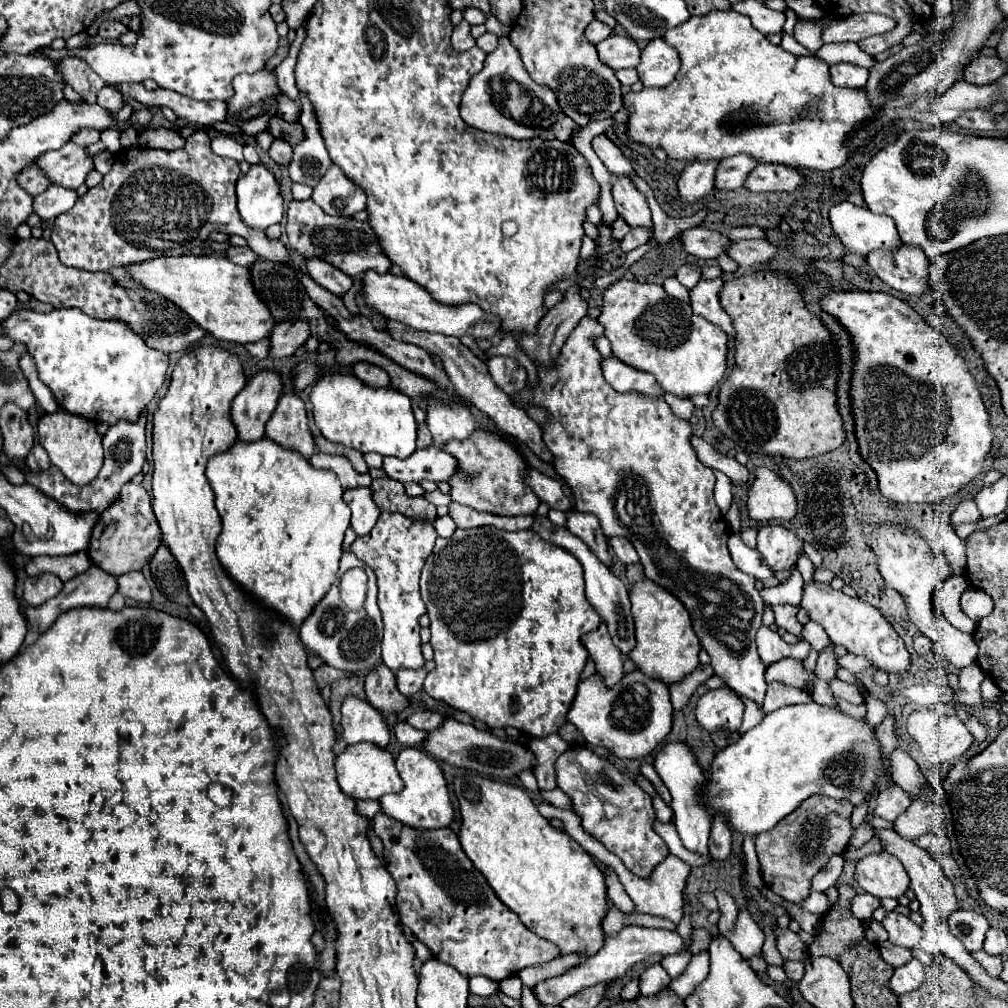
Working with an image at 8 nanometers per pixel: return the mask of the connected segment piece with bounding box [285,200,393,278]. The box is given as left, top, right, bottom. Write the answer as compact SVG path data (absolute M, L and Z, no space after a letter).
M293 200L287 210L287 224L285 232L289 238L289 246L295 248L301 256L319 256L327 260L329 264L335 264L345 274L357 278L365 274L367 270L375 270L377 274L387 274L393 266L387 256L381 250L379 238L375 238L373 228L369 222L359 222L355 218L339 218L339 216L327 216L313 200Z

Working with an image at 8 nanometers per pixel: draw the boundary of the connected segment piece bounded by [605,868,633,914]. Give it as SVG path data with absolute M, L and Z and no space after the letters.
M609 868L609 872L605 872L605 880L607 880L607 890L609 890L609 898L615 904L615 908L623 910L623 914L631 914L633 912L633 902L627 896L625 888L621 886L621 882L617 880L617 874L613 872L613 868Z

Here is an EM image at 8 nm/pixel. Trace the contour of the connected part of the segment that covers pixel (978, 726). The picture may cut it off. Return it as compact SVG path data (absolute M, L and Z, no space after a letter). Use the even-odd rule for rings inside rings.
M971 716L971 720L967 722L967 728L969 728L969 732L973 734L973 738L975 738L977 742L983 742L983 740L985 740L987 730L985 730L985 726L983 726L975 716Z

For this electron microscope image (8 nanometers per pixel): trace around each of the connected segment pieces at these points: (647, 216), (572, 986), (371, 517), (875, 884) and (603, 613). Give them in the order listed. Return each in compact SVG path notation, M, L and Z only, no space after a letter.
M625 174L615 176L613 200L615 200L615 208L617 208L619 216L631 228L635 228L635 226L653 228L649 204L647 204L645 196L637 190L637 186L633 184L633 180L629 176L625 176Z
M625 926L617 936L609 938L609 942L603 944L603 948L587 958L583 964L567 970L563 976L557 978L549 978L539 982L533 990L539 996L539 1002L545 1006L557 1006L561 1000L581 992L587 986L593 986L597 982L603 980L613 980L623 976L633 964L645 960L651 954L659 954L659 956L669 956L669 954L681 954L681 952L689 952L691 956L697 956L701 952L709 950L709 944L713 940L713 934L707 928L693 928L691 932L691 940L685 942L683 938L677 936L677 932L669 932L669 930L655 930L655 928L643 928L643 926Z
M349 488L343 494L345 504L351 508L353 516L351 516L351 526L355 528L355 532L359 536L371 532L371 528L375 526L381 510L377 508L377 504L373 504L371 498L371 488Z
M887 852L861 858L857 862L855 880L867 894L873 894L877 898L887 896L897 900L909 888L909 876L903 864L899 864L899 860Z
M537 518L537 522L533 524L533 530L543 538L543 540L551 540L553 544L569 550L581 564L585 570L585 584L587 584L587 600L595 606L595 610L599 612L599 616L607 622L609 626L609 634L613 638L613 644L621 650L623 658L627 658L627 654L635 648L635 628L633 628L633 616L631 616L631 602L629 602L629 594L627 588L623 586L623 582L605 566L597 560L597 556L579 540L575 538L567 528L555 528L549 518Z

